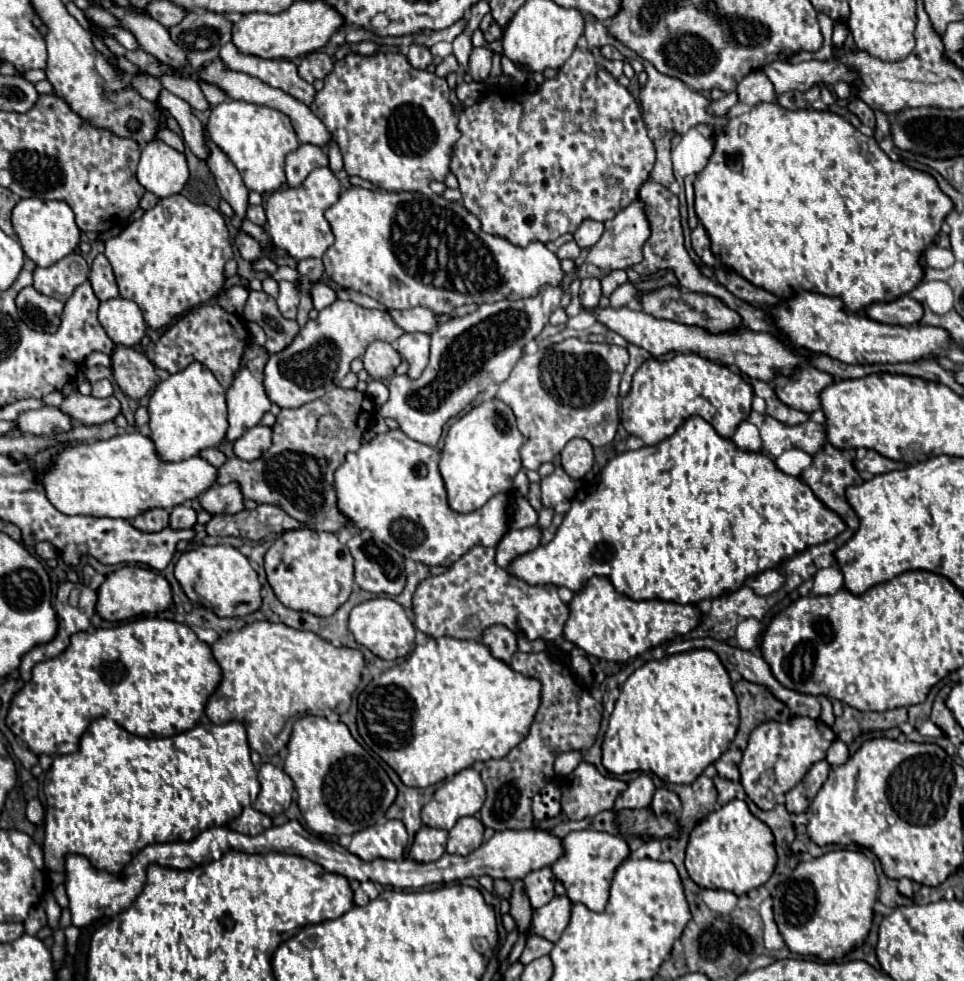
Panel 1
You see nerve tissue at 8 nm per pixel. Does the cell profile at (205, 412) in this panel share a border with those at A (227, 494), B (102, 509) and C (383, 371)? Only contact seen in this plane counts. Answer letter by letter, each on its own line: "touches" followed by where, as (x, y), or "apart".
A: apart
B: touches (166, 459)
C: apart

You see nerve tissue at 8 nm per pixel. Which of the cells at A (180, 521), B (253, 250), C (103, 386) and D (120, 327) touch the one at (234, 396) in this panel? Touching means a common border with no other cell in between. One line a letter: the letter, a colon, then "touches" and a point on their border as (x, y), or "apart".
A: apart
B: apart
C: apart
D: apart

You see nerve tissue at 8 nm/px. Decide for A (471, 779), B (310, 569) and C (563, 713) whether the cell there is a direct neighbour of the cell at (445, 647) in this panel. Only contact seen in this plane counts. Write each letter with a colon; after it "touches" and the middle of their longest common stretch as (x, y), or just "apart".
A: touches (454, 775)
B: apart
C: touches (533, 718)

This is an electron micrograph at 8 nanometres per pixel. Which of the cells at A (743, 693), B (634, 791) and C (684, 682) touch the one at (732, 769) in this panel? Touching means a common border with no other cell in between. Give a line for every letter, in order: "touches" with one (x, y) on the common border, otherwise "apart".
A: touches (737, 747)
B: apart
C: touches (722, 753)

